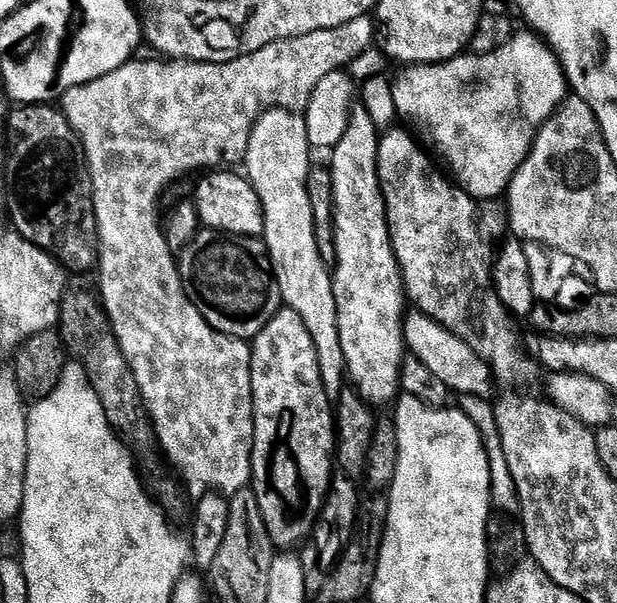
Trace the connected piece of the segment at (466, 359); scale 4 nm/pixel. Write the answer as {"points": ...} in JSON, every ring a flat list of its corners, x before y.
{"points":[[412,310,404,321,405,344,411,355,425,363,428,369,448,387,459,395,470,395,488,400,493,393,492,370,489,364,474,349,474,346,460,334,450,332,441,324,426,316,422,311]]}

